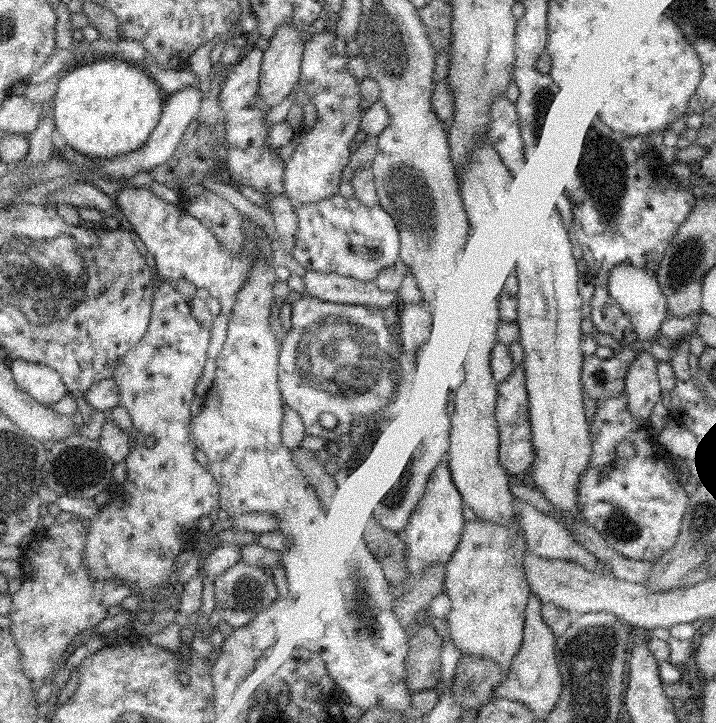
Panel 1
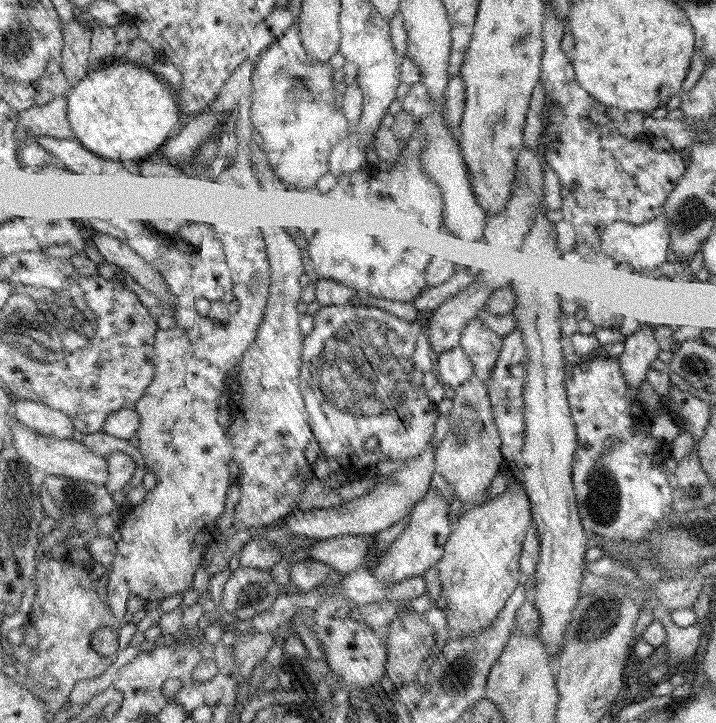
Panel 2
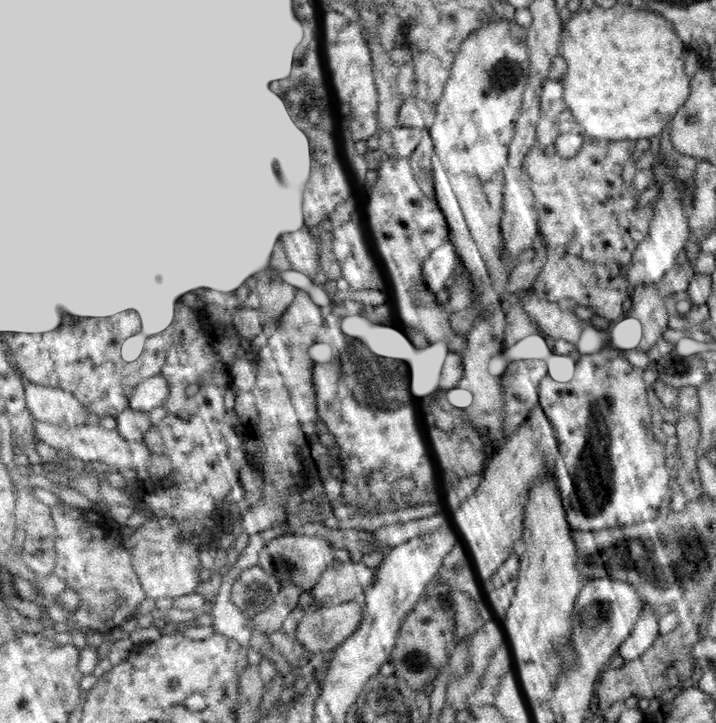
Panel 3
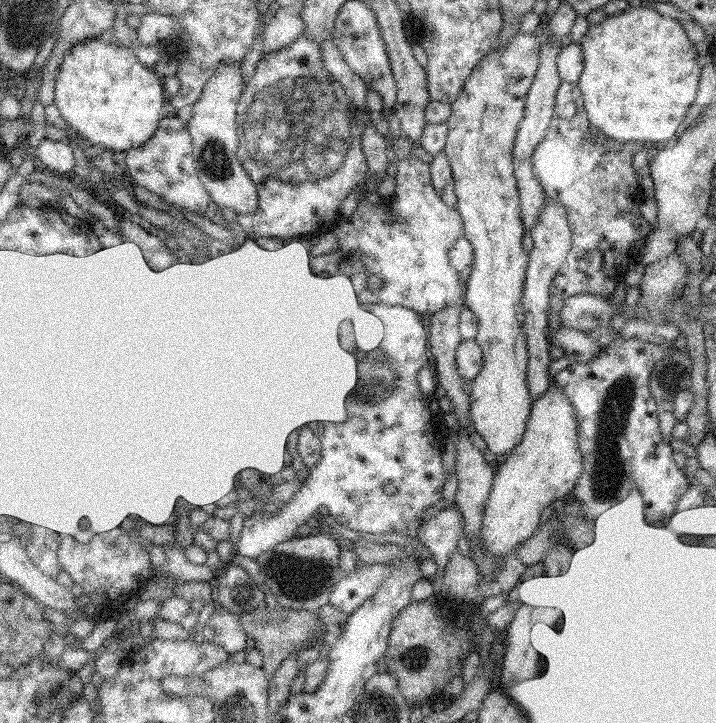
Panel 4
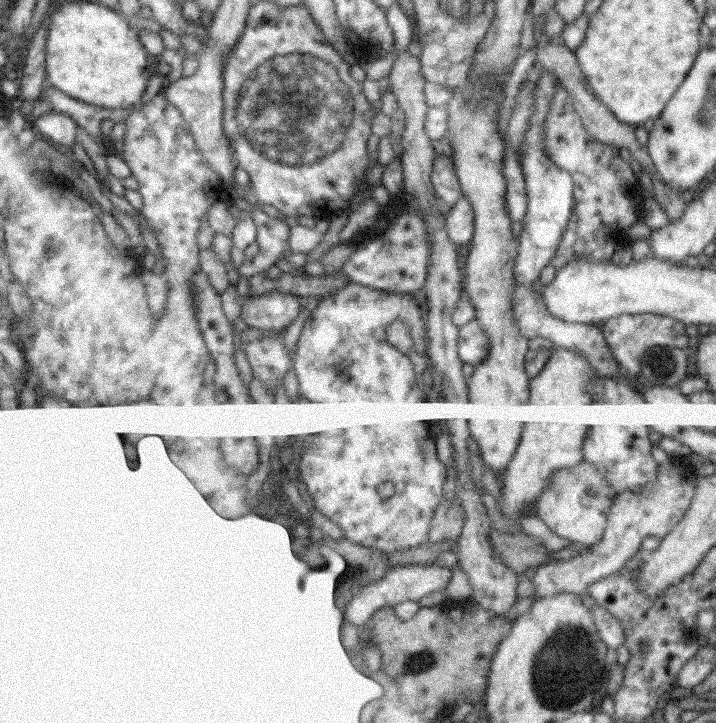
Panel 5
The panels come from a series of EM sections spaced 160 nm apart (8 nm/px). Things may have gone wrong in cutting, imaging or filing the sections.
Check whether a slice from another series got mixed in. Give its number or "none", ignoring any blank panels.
none

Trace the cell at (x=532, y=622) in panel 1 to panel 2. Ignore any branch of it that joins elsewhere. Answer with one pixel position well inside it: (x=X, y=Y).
(x=520, y=683)

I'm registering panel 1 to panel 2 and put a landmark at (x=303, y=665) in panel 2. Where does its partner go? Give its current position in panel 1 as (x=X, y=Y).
(x=308, y=670)

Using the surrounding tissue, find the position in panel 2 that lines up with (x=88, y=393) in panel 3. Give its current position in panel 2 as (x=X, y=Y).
(x=78, y=419)

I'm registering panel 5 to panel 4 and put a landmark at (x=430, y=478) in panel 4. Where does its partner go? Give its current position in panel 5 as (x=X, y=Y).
(x=424, y=479)

